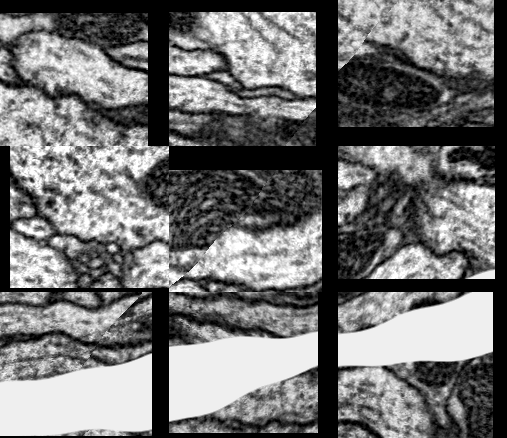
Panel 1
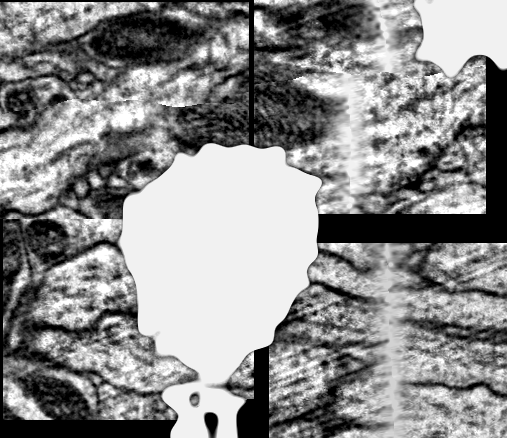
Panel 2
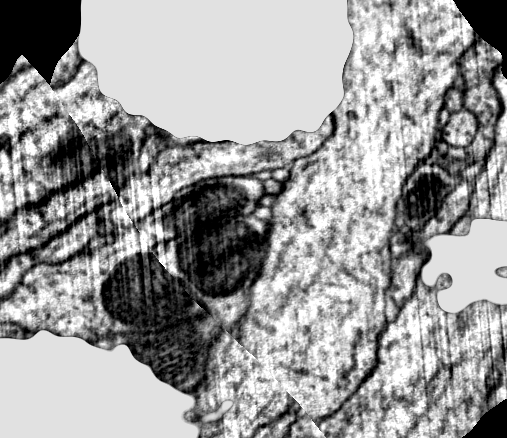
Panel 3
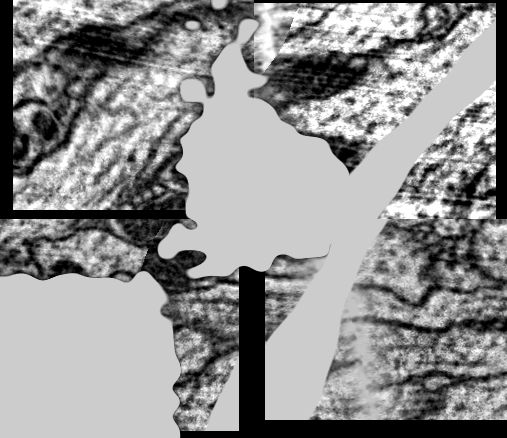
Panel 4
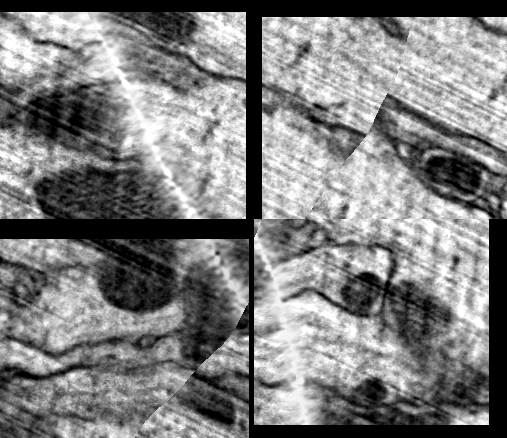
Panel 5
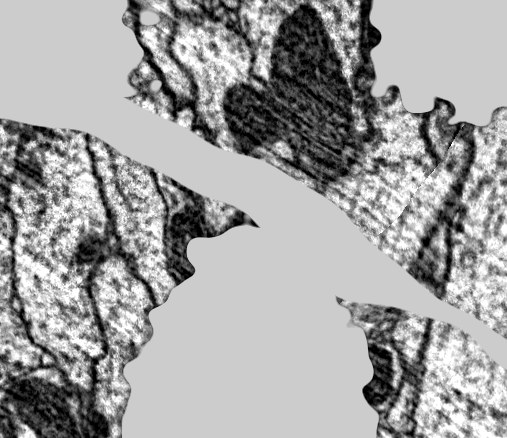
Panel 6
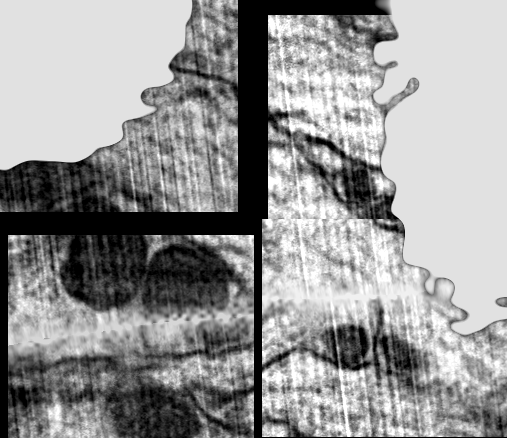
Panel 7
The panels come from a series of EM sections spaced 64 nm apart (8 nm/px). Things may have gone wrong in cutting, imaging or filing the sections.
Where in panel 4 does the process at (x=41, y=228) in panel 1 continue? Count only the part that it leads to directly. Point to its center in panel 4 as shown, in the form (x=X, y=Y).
(x=480, y=210)

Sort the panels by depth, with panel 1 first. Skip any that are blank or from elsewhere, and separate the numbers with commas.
1, 2, 4, 6, 5, 3, 7

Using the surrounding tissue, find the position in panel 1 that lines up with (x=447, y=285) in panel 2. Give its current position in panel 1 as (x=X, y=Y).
(x=17, y=302)

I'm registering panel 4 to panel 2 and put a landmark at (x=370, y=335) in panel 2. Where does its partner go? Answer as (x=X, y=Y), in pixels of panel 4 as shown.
(x=429, y=364)

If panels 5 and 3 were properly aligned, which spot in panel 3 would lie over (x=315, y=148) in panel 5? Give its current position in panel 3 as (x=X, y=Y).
(x=363, y=312)

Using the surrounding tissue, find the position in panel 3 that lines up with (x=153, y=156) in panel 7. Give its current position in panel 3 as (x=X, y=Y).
(x=273, y=347)

